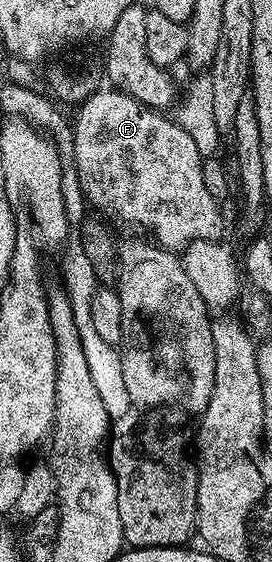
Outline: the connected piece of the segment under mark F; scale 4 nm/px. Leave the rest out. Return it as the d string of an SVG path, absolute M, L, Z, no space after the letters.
M114 87L96 89L89 95L89 99L78 106L76 113L79 114L73 117L73 166L88 206L96 205L107 213L113 212L115 208L123 209L129 220L147 225L151 221L150 189L155 181L155 201L163 212L164 223L167 224L163 229L162 240L168 246L186 247L190 241L217 241L224 236L223 217L219 214L220 202L209 195L202 182L204 158L199 156L196 144L174 119L160 110L142 105Z

